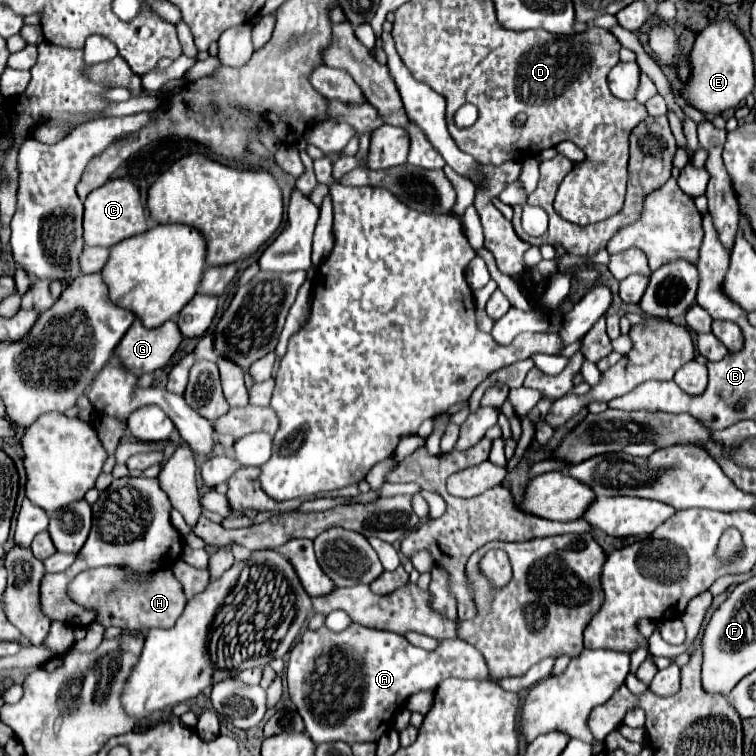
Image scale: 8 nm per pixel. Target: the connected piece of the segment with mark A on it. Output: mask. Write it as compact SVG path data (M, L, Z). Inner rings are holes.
M354 622L342 632L332 632L326 626L314 632L306 630L290 652L286 674L288 674L290 698L306 724L308 736L316 744L334 742L334 740L352 744L352 742L376 742L388 730L390 720L394 718L394 712L414 692L436 688L444 678L450 678L450 676L484 680L488 678L488 668L486 668L484 656L474 646L462 640L440 640L436 650L424 650L424 648L412 646L400 634L364 628L362 624Z

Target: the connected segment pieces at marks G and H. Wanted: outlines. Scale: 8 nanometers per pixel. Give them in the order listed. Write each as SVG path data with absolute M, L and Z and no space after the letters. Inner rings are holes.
M134 320L114 354L120 356L126 368L140 376L142 372L154 372L166 366L182 340L184 336L174 320L156 328L146 328L140 320Z
M96 568L96 570L86 570L78 574L72 584L70 584L70 596L87 608L94 608L96 620L102 622L106 628L108 626L120 626L126 632L142 632L150 630L154 626L160 628L170 628L178 616L182 614L186 606L186 598L182 592L182 586L178 580L172 576L170 570L160 570L150 574L144 584L128 584L130 574L124 574L118 568ZM102 581L103 582L102 584ZM109 583L113 583L112 589Z

